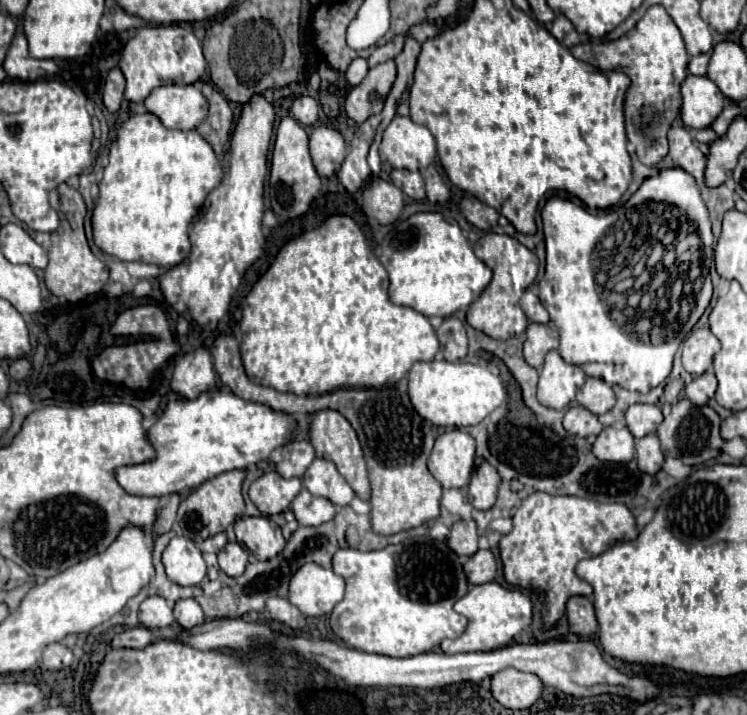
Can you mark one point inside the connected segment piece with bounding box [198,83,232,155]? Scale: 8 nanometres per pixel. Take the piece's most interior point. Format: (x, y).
(216, 129)

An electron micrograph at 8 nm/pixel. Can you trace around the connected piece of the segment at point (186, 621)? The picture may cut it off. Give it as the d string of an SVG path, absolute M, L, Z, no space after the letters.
M180 599L174 605L174 617L184 629L192 629L204 623L204 611L196 599Z

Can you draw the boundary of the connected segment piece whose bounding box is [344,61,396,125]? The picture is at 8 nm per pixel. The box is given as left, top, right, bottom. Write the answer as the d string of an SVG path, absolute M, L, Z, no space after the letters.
M386 61L386 63L372 67L366 79L360 85L352 87L352 91L348 93L346 103L344 103L346 115L360 125L370 115L380 113L394 79L396 79L394 61Z

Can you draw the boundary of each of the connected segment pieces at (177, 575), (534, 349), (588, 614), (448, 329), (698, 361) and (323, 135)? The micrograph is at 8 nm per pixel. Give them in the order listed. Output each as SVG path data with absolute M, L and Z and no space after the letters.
M172 537L162 553L162 563L170 581L178 585L198 585L206 577L202 551L186 537Z
M530 323L526 327L526 341L524 341L526 363L540 369L546 353L552 349L558 349L558 331L552 325Z
M570 597L566 603L566 617L570 633L578 637L588 637L598 629L594 607L588 597Z
M446 317L436 333L440 339L440 351L446 361L460 361L466 357L468 351L466 329L456 317Z
M708 327L692 329L692 333L682 345L684 369L692 375L702 375L712 367L712 359L718 349L720 349L720 343Z
M316 127L310 135L310 155L320 177L332 177L346 157L346 145L336 129Z

